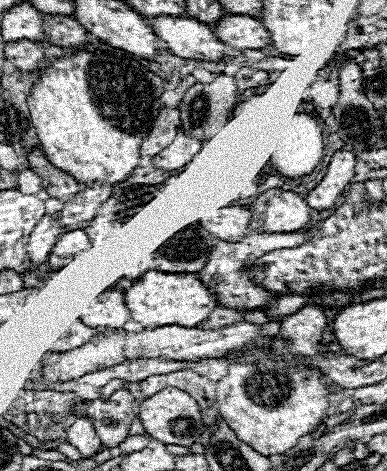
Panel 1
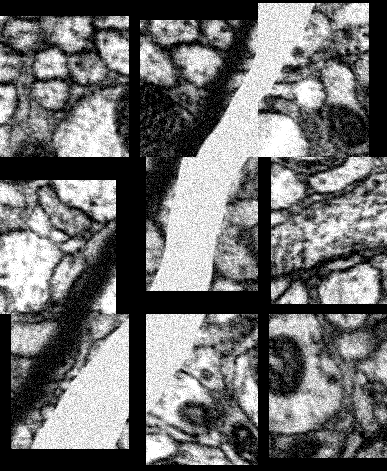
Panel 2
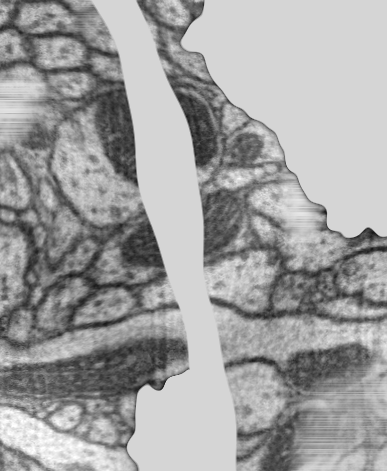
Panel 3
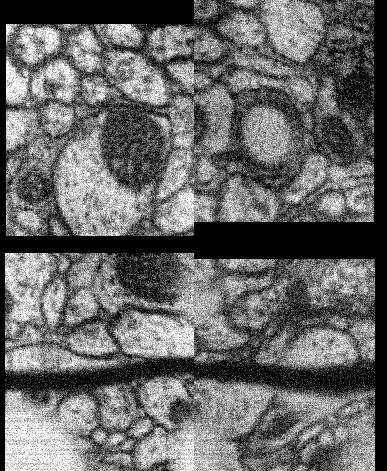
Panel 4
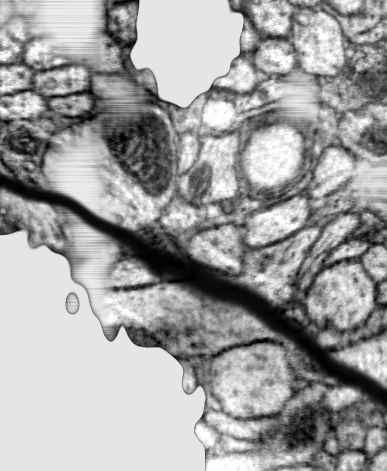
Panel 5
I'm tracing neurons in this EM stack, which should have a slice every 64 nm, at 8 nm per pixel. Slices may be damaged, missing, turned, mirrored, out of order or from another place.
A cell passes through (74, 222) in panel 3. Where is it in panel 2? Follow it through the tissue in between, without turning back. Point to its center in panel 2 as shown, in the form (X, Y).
(74, 223)

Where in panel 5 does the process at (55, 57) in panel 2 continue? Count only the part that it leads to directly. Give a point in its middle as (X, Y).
(67, 81)

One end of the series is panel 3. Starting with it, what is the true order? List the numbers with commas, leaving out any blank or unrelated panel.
3, 5, 4, 1, 2

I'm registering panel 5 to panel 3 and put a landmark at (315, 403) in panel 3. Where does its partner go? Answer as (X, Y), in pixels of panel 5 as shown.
(318, 390)

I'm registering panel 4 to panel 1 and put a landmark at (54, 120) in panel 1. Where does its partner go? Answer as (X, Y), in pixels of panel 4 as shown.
(70, 181)

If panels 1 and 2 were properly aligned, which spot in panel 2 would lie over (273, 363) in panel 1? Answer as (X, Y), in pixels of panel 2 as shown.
(277, 341)

